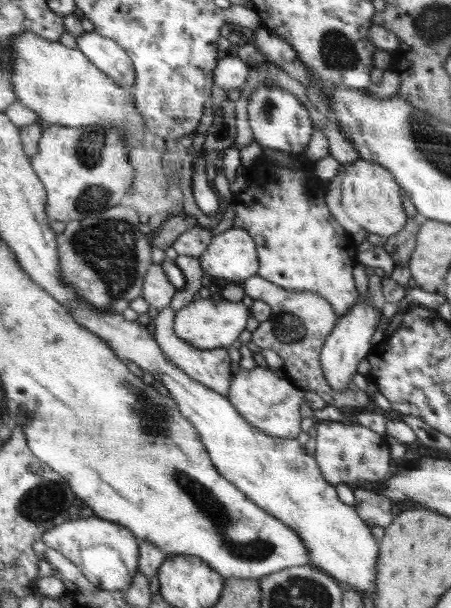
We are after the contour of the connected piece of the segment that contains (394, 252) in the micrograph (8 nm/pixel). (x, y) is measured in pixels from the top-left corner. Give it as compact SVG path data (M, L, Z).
M416 215L409 220L410 227L406 227L406 231L400 231L393 237L388 237L384 247L395 265L408 266L417 245L417 233L423 224L423 217Z

